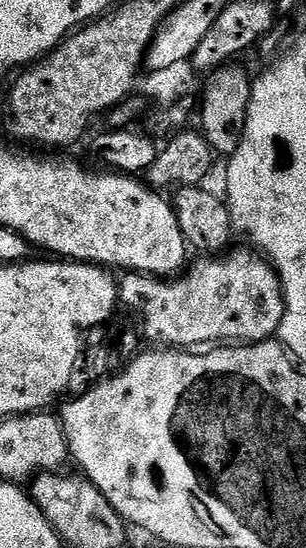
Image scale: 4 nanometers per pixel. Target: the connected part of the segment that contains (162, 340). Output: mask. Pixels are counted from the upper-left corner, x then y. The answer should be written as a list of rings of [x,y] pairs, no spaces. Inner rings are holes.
[[[245,248],[203,256],[173,279],[127,272],[126,278],[121,278],[118,295],[121,304],[142,320],[141,336],[150,340],[151,346],[179,351],[215,343],[271,340],[286,314],[282,284],[274,266],[261,253]]]

